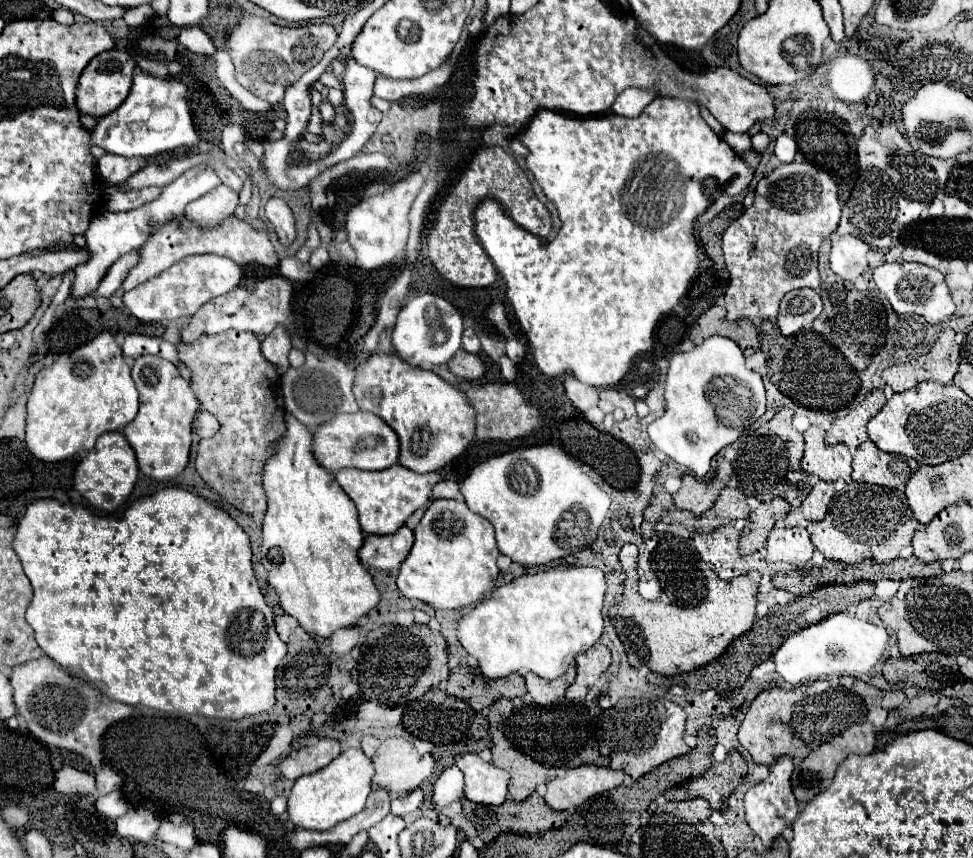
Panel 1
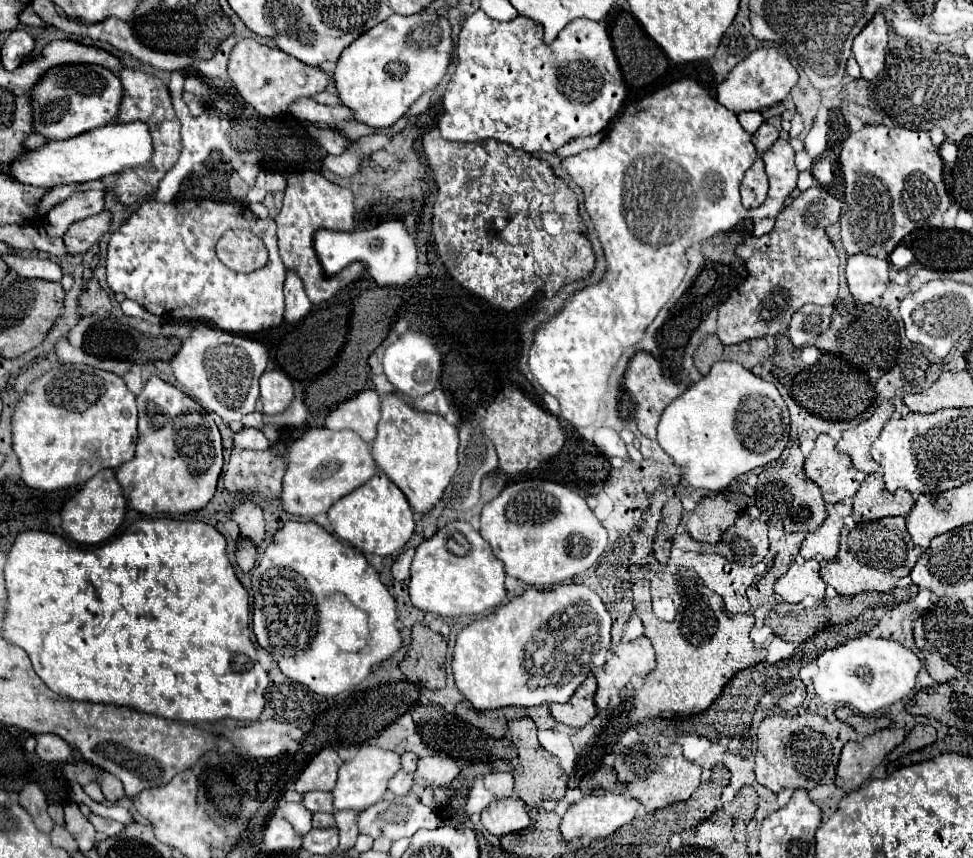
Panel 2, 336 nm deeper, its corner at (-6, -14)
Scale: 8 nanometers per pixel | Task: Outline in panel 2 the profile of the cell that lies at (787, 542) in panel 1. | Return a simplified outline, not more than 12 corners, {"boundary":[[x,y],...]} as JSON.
{"boundary":[[797,560],[775,584],[787,604],[823,600],[817,560]]}

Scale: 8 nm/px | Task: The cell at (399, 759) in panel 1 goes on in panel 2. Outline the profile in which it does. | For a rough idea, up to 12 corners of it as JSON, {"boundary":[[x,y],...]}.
{"boundary":[[451,756],[421,758],[415,784],[447,786],[459,774]]}

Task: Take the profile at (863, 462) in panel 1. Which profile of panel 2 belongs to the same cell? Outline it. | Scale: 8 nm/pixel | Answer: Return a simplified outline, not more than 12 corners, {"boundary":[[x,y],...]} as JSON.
{"boundary":[[869,474],[853,496],[859,524],[907,516],[915,500],[891,494],[881,474]]}

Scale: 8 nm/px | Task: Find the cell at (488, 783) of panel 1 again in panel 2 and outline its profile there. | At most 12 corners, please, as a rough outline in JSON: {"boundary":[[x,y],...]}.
{"boundary":[[495,800],[481,812],[485,830],[495,836],[531,824],[525,804]]}

